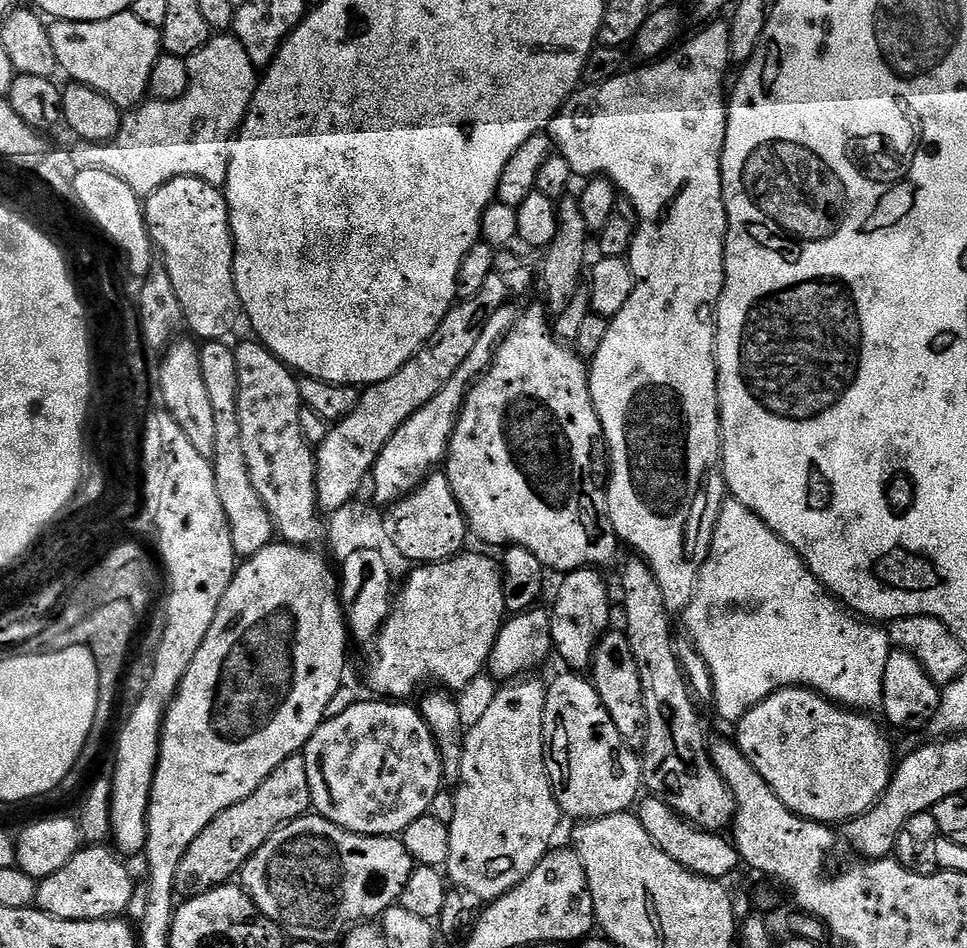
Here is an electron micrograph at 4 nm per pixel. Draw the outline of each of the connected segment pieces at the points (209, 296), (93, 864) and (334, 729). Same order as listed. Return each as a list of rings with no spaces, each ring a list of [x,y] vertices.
[[[197,176],[174,178],[147,197],[144,204],[144,221],[148,223],[148,235],[158,249],[159,259],[170,274],[170,282],[174,282],[174,294],[178,294],[178,302],[184,311],[183,323],[186,328],[189,328],[193,332],[191,335],[200,342],[224,340],[227,332],[236,324],[236,315],[239,317],[242,312],[234,274],[236,249],[232,242],[228,197],[221,189],[202,182]]]
[[[81,846],[62,870],[37,883],[35,907],[63,920],[115,920],[123,917],[130,906],[134,880],[127,866],[119,860],[121,857],[109,848]]]
[[[384,698],[361,699],[346,714],[325,719],[314,730],[302,749],[306,762],[306,778],[310,782],[310,798],[315,815],[324,816],[340,828],[363,836],[399,837],[418,818],[428,815],[434,794],[445,787],[443,762],[430,726],[408,702],[389,702]]]

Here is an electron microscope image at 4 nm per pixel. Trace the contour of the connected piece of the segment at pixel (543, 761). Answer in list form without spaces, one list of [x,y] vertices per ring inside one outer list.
[[[520,678],[515,682],[508,682],[497,691],[496,697],[489,707],[486,714],[479,719],[478,724],[473,728],[467,729],[464,737],[464,749],[462,750],[461,782],[454,789],[456,798],[456,809],[454,810],[454,822],[448,825],[450,830],[450,858],[446,865],[446,876],[457,889],[463,890],[469,897],[491,902],[498,899],[502,894],[514,890],[518,882],[522,882],[542,862],[542,858],[553,847],[552,839],[556,836],[556,831],[560,828],[562,813],[556,795],[550,782],[548,773],[548,758],[546,755],[546,737],[544,735],[544,719],[546,718],[546,698],[548,697],[548,684],[545,681],[532,680],[536,678]]]

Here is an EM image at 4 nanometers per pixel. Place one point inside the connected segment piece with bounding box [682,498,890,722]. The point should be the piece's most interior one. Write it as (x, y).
(762, 621)

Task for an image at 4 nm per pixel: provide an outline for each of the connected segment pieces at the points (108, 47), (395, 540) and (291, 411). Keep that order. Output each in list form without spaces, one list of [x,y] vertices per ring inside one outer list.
[[[131,10],[94,22],[53,19],[48,33],[59,71],[65,72],[69,81],[110,98],[121,110],[137,107],[148,96],[150,70],[162,54],[160,29],[146,26]]]
[[[444,474],[427,476],[411,494],[391,505],[384,516],[384,524],[389,545],[396,547],[406,559],[413,560],[411,563],[416,566],[461,555],[464,539],[470,536],[464,512]]]
[[[255,338],[235,345],[234,366],[240,445],[252,489],[266,506],[272,527],[283,543],[312,546],[325,535],[326,524],[316,499],[314,448],[302,438],[300,380]]]

